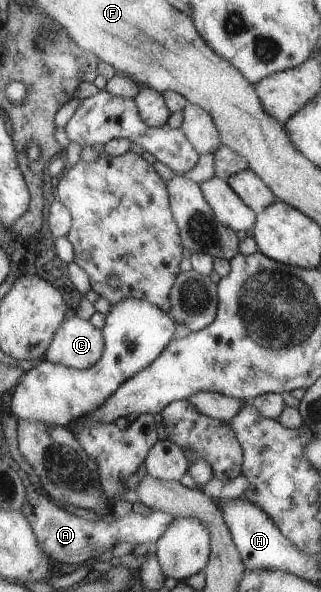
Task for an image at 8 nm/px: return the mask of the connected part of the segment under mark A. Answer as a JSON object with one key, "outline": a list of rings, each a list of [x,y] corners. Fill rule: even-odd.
{"outline":[[[20,471],[20,480],[24,484],[24,503],[20,511],[27,517],[34,530],[36,542],[46,555],[53,561],[65,564],[93,562],[99,559],[107,549],[112,549],[117,543],[156,542],[163,531],[171,524],[174,516],[163,511],[155,511],[149,516],[141,516],[131,511],[129,514],[118,517],[112,524],[107,522],[85,520],[68,511],[58,508],[45,492],[39,492],[31,484],[27,474]]]}

